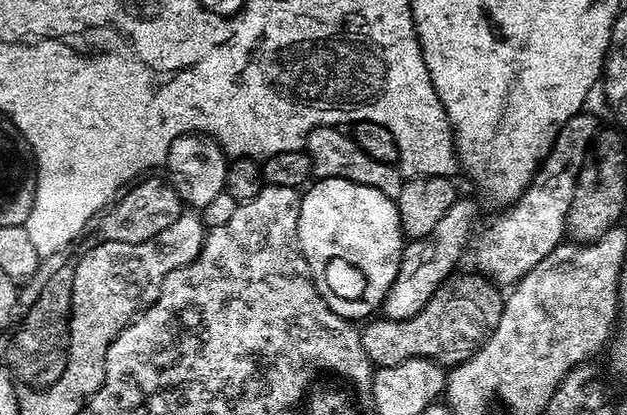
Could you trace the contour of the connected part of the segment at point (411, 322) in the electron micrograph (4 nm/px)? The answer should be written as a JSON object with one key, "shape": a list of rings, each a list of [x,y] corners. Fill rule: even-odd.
{"shape":[[[458,271],[447,277],[446,282],[428,299],[428,303],[424,303],[424,307],[415,317],[409,317],[403,321],[370,319],[361,326],[362,346],[371,366],[392,367],[396,363],[404,363],[413,357],[426,357],[443,367],[453,367],[469,359],[488,340],[496,323],[500,323],[503,294],[500,292],[499,286],[495,285],[489,277],[483,277],[477,271],[462,272]]]}

